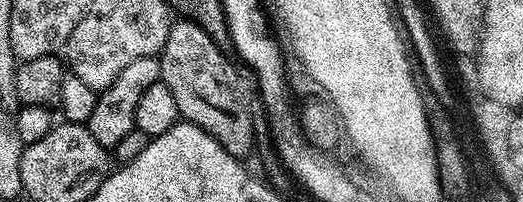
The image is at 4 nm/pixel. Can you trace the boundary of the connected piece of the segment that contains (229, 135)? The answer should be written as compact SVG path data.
M175 19L160 53L161 83L172 90L178 115L185 123L207 132L228 154L246 158L244 156L254 148L254 124L245 106L238 101L230 59L227 53L219 50L216 42L212 42L212 38L208 38L208 34L204 34L204 30L200 30L200 26L191 20Z

